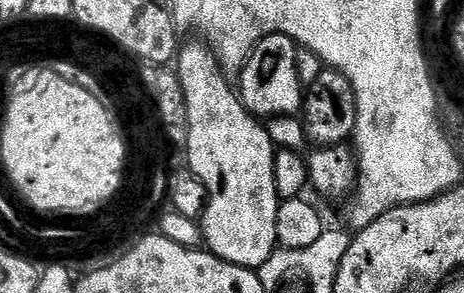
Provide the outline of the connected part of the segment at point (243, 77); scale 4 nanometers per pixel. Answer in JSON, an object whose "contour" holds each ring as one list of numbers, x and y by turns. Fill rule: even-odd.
{"contour":[[269,35,258,40,258,44,254,46,254,52,246,58,246,64,242,66,241,72,237,76,238,83,236,79,236,90,242,104,251,115,259,120,267,121,278,115,297,116,301,112,304,88,300,77,296,77,296,53,298,49,298,44,286,35]]}

